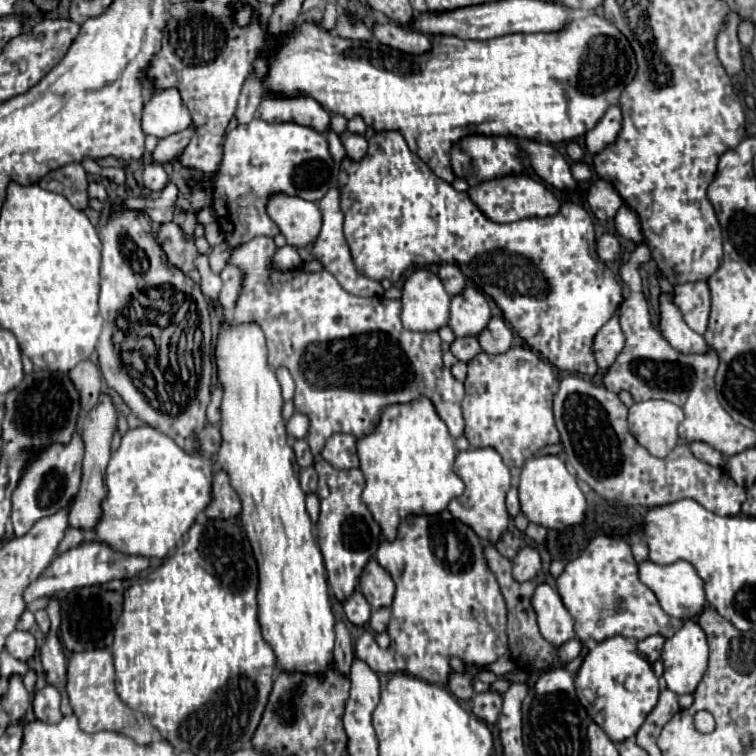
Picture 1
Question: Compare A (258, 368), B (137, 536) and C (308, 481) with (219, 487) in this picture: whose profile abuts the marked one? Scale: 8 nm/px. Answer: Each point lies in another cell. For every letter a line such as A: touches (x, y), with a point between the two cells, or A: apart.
A: touches (233, 490)
B: touches (212, 492)
C: apart

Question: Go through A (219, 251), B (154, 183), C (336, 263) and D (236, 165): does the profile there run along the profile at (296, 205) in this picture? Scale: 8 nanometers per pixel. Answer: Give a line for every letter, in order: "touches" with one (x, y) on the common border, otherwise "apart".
A: apart
B: apart
C: touches (321, 223)
D: touches (285, 194)

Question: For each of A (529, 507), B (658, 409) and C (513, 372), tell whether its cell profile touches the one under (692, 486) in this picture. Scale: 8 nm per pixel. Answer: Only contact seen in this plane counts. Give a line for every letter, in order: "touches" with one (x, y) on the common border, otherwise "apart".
A: touches (570, 468)
B: touches (643, 446)
C: touches (553, 413)

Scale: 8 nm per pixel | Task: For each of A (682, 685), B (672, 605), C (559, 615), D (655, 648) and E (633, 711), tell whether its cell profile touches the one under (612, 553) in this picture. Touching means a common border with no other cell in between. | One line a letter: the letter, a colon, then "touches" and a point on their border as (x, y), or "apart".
A: touches (675, 631)
B: touches (656, 596)
C: touches (566, 608)
D: touches (651, 635)
E: touches (612, 636)

